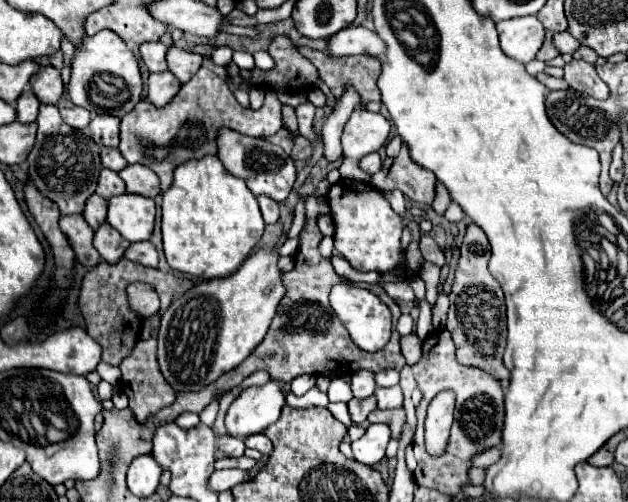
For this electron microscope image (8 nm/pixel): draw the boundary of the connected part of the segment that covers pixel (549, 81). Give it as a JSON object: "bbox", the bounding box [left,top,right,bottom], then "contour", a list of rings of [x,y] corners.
{"bbox":[537,74,567,90],"contour":[[[537,74],[537,80],[541,84],[545,84],[547,90],[563,90],[563,88],[567,88],[567,82],[563,78],[551,78],[547,74]]]}

